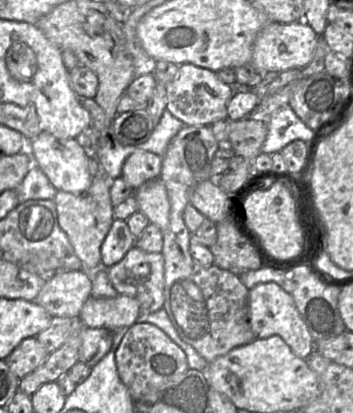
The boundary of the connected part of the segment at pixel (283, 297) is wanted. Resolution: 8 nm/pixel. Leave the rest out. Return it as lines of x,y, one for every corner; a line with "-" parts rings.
274,282
260,283
249,290
249,323
256,339
280,336
292,352
306,360
315,350
312,336
298,312
294,300
283,288

